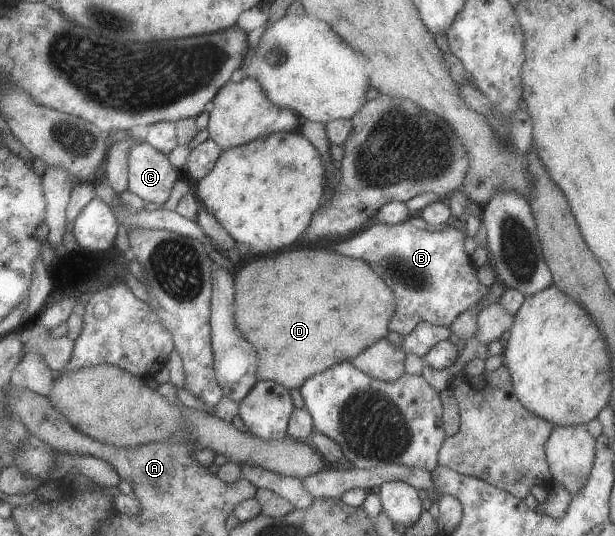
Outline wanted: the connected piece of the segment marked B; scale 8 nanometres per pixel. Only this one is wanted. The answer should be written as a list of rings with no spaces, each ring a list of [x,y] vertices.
[[[406,219],[404,222],[393,225],[372,224],[351,238],[348,236],[348,238],[335,244],[332,242],[327,248],[337,255],[342,254],[362,260],[362,262],[369,264],[371,269],[381,278],[381,281],[393,294],[393,313],[387,324],[388,330],[389,332],[397,332],[403,337],[410,333],[421,320],[434,326],[449,327],[460,312],[476,306],[488,294],[489,287],[480,284],[476,277],[477,268],[472,264],[470,256],[466,255],[464,251],[462,243],[465,237],[466,234],[460,230],[448,226],[442,226],[433,232],[417,229],[412,226],[409,219]]]

